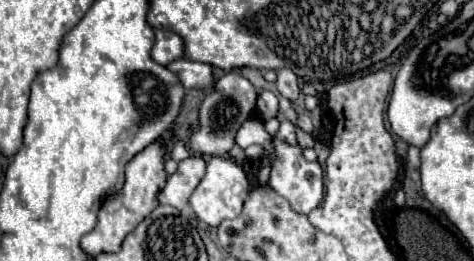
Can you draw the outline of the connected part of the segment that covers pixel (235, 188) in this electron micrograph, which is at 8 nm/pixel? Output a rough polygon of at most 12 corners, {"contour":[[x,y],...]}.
{"contour":[[211,156],[191,194],[207,226],[237,218],[249,194],[241,164]]}

